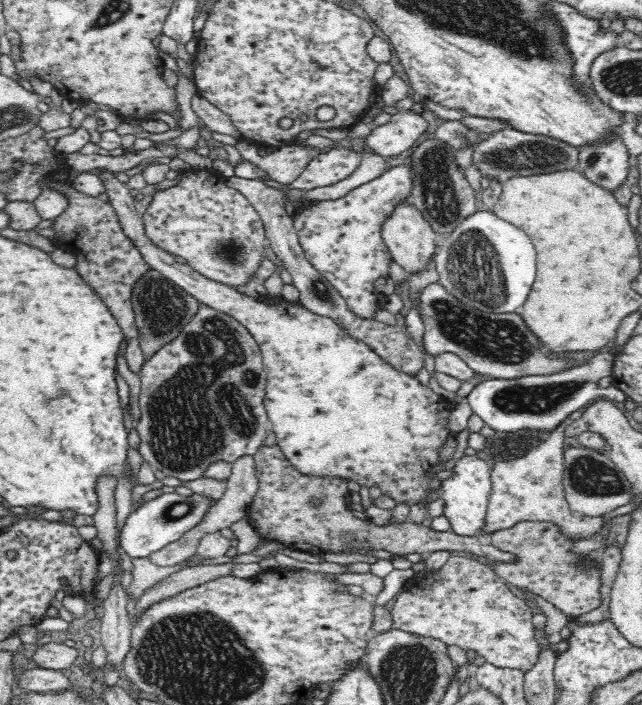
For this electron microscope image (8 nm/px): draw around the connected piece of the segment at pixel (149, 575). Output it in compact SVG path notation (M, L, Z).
M192 555L185 558L181 563L167 567L152 564L147 557L133 560L133 575L129 585L125 588L127 598L131 598L136 603L142 598L142 594L148 588L152 588L158 582L162 582L164 578L168 578L174 572L180 572L188 564L204 564L206 560L208 558L200 557L200 555Z

